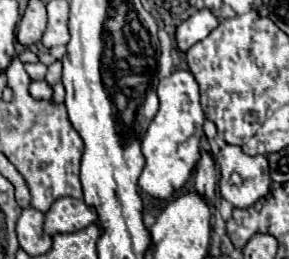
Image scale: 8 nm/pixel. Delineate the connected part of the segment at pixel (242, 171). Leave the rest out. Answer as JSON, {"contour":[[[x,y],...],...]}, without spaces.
{"contour":[[[222,146],[216,156],[220,166],[220,194],[236,208],[248,208],[270,192],[266,156],[248,156],[240,146]]]}

